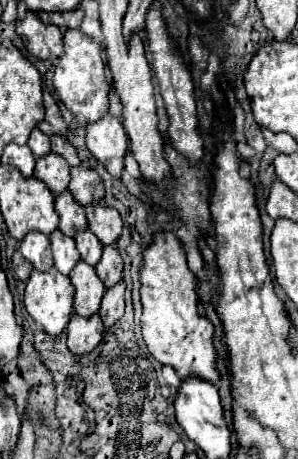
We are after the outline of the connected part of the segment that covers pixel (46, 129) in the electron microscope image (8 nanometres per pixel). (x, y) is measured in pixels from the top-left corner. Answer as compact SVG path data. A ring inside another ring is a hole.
M44 90L44 106L46 106L46 116L44 116L44 120L38 124L38 128L40 128L44 134L48 134L48 136L52 136L52 134L66 136L68 128L66 128L62 116L60 116L60 110L58 110L56 100L52 98L52 94L50 94L48 90Z

